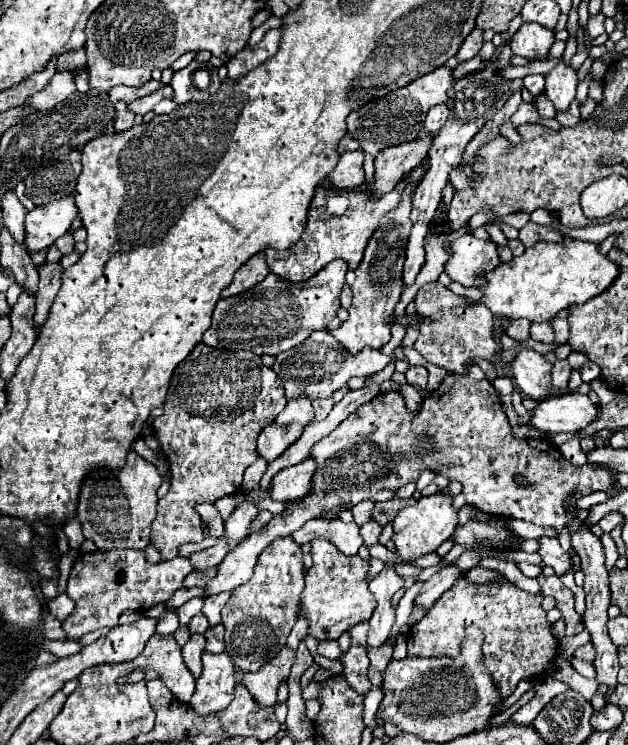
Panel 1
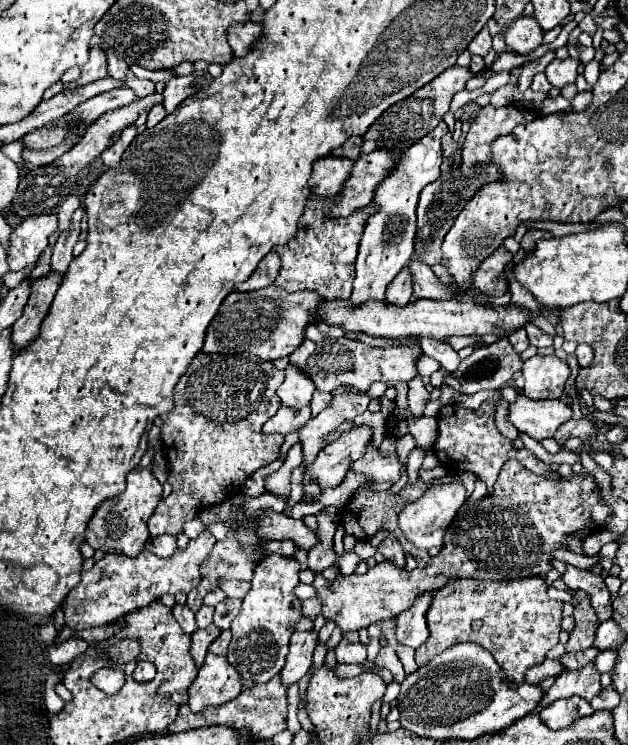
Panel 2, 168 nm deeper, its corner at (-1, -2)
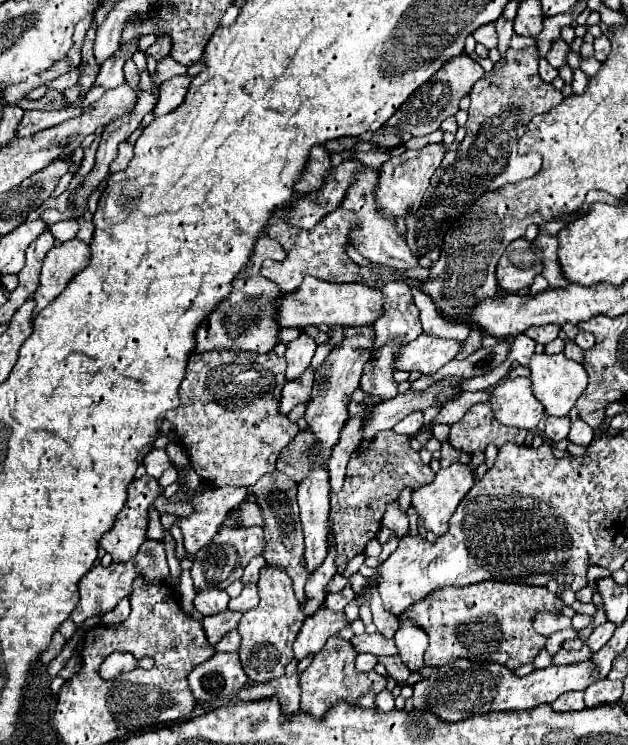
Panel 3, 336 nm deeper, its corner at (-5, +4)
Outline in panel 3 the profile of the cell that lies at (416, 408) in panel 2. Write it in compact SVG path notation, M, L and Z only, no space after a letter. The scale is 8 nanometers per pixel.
M423 411L419 413L409 413L403 421L399 421L393 431L395 433L401 433L401 435L415 435L417 431L421 431L423 427Z

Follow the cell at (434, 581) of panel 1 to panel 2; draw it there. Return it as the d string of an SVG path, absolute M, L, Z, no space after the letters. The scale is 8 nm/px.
M423 595L423 599L419 599L419 603L411 607L411 611L403 611L403 615L397 617L395 639L399 645L419 649L427 641L429 627L425 623L425 613L427 607L431 605L431 599L433 595Z

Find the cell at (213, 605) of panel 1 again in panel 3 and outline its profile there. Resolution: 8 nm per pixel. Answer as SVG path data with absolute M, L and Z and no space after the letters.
M255 585L243 587L241 595L229 601L229 609L231 611L239 611L239 613L245 613L245 611L257 607L257 605L259 605L259 595L257 595L257 587Z

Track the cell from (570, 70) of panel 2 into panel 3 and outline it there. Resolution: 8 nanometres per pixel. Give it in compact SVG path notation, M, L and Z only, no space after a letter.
M557 39L545 59L551 63L551 67L561 69L561 67L567 63L567 55L569 55L569 53L571 53L571 47L569 47L563 39Z

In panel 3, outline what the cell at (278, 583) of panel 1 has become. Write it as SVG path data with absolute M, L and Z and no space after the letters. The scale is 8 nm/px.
M265 565L261 569L257 589L259 589L261 603L255 609L243 613L239 627L237 627L237 631L241 635L239 657L241 657L241 665L247 673L247 677L253 683L265 683L265 681L271 681L285 673L287 663L293 659L291 645L305 621L305 613L303 613L299 601L295 599L295 593L291 587L291 577L277 565Z

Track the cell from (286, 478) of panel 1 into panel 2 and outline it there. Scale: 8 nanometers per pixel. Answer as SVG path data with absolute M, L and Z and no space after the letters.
M351 425L351 429L319 453L315 463L309 467L309 475L315 475L323 489L337 487L347 475L351 463L365 455L371 441L373 429L369 425Z

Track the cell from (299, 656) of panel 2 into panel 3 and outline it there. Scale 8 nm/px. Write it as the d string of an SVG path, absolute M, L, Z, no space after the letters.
M329 609L315 611L311 617L305 619L301 631L297 633L297 639L293 643L295 659L301 661L307 655L319 653L319 649L323 649L327 639L347 625L349 623L347 623L343 613L333 613Z

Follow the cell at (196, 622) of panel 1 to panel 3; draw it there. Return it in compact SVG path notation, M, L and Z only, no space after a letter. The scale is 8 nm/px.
M207 589L207 591L199 591L195 597L195 609L201 615L215 615L227 609L229 603L229 595L225 591L219 589Z

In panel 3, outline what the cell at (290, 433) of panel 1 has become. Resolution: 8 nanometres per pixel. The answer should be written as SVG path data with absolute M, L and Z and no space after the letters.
M307 369L301 379L287 381L285 387L283 387L281 403L279 403L279 413L287 415L299 403L309 403L311 401L311 389L313 389L313 373L311 373L311 369Z

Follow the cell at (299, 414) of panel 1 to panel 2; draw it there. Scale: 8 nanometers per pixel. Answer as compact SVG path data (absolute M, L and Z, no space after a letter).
M287 365L285 373L287 373L285 381L277 391L277 395L281 397L281 403L287 407L295 407L295 409L309 405L313 389L315 389L311 379L301 369L297 369L293 365Z

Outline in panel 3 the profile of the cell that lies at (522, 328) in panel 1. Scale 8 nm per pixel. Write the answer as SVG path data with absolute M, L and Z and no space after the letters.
M521 333L513 339L511 351L509 351L509 361L519 361L521 365L527 365L533 351L535 351L535 341L531 341L531 337Z

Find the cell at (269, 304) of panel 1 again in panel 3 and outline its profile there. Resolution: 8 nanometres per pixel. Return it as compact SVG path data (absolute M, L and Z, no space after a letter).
M239 273L233 283L233 291L219 303L219 307L203 319L203 323L197 329L197 353L205 351L255 351L255 353L267 353L273 351L273 347L279 343L279 331L281 325L277 323L277 309L275 301L281 297L281 289L267 281L261 275L249 277L247 273Z

